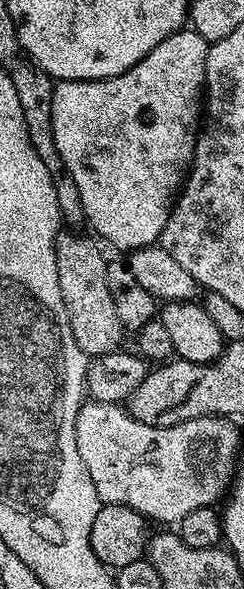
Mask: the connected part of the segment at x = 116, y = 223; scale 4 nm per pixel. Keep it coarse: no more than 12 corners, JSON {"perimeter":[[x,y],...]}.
{"perimeter":[[201,33],[64,79],[53,141],[86,226],[160,242],[195,160]]}

